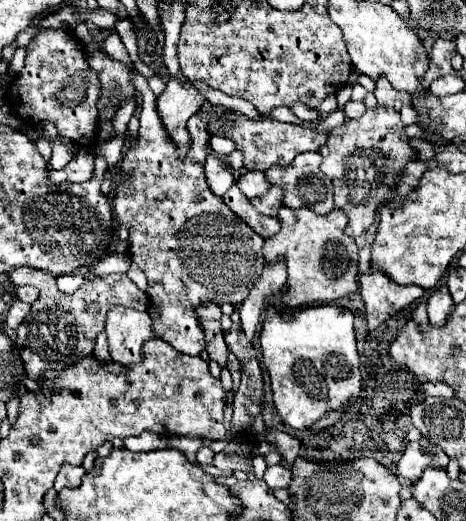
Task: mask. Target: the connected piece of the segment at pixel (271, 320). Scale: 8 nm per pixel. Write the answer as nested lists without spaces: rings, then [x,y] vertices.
[[[322,304],[322,306],[292,310],[292,312],[276,312],[274,308],[270,308],[266,312],[260,342],[264,352],[264,364],[272,380],[274,406],[290,428],[294,430],[312,428],[328,412],[340,412],[360,396],[362,374],[360,374],[360,360],[358,360],[356,336],[354,336],[354,316],[350,310],[332,304]]]

